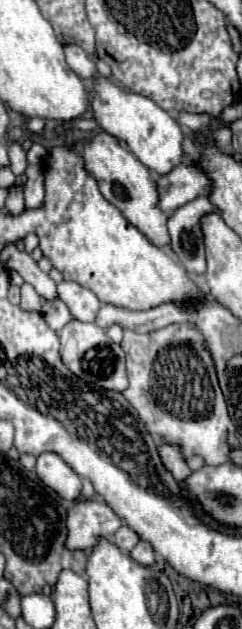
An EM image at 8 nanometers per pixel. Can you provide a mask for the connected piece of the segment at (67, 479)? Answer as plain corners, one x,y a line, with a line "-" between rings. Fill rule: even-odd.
44,452
36,462
38,478
66,500
76,500
82,492
80,476
54,452

